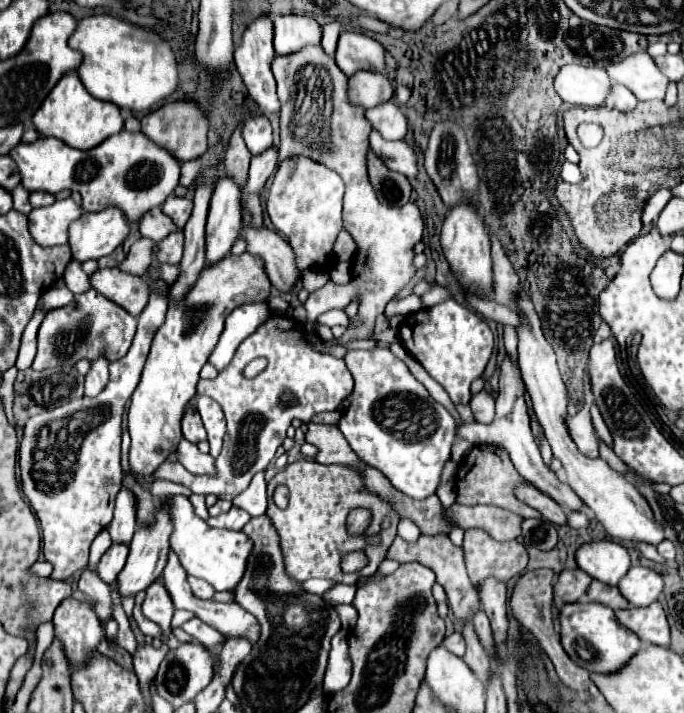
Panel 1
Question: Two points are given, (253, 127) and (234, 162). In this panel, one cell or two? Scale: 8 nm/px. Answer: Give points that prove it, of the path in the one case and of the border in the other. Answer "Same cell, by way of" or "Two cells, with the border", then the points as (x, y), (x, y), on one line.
Two cells, with the border (239, 127), (242, 129), (242, 138), (253, 157)

